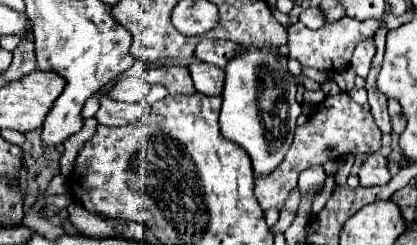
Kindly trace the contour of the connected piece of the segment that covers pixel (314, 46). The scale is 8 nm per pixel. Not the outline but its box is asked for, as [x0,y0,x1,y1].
[288,17,378,73]

